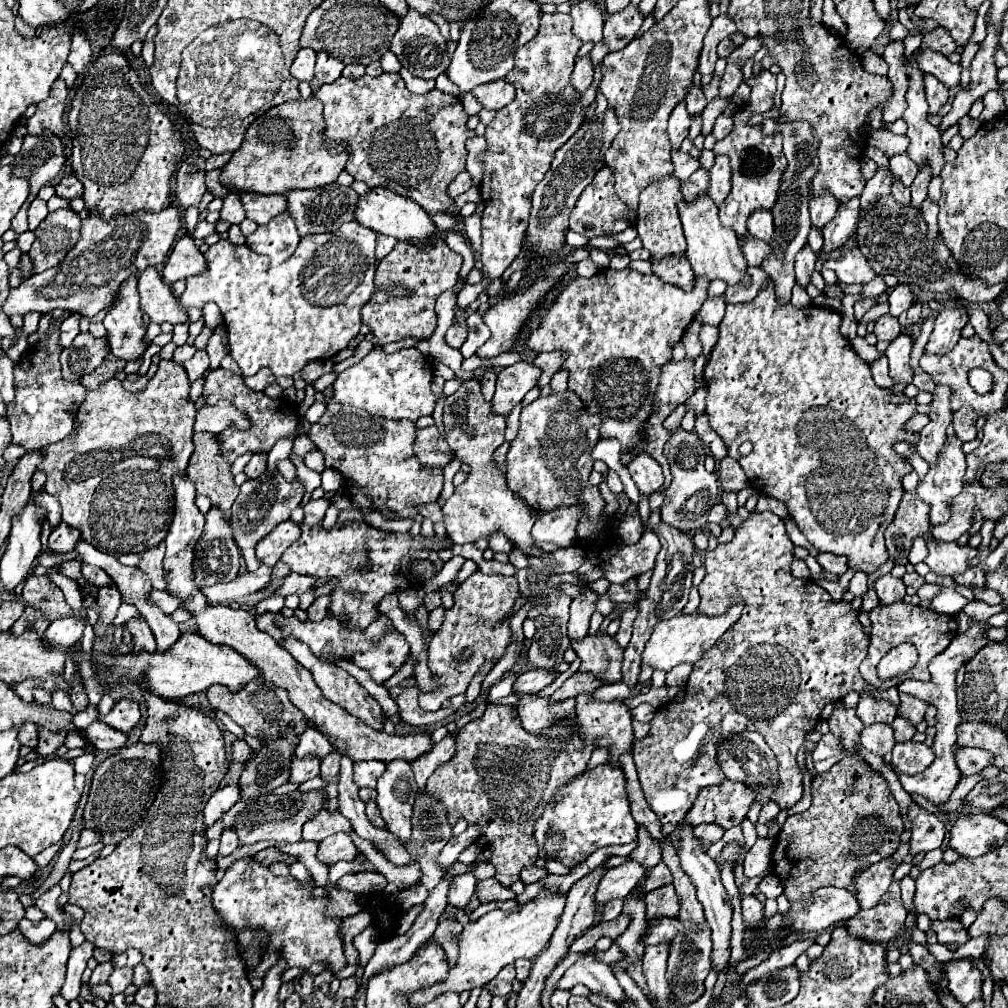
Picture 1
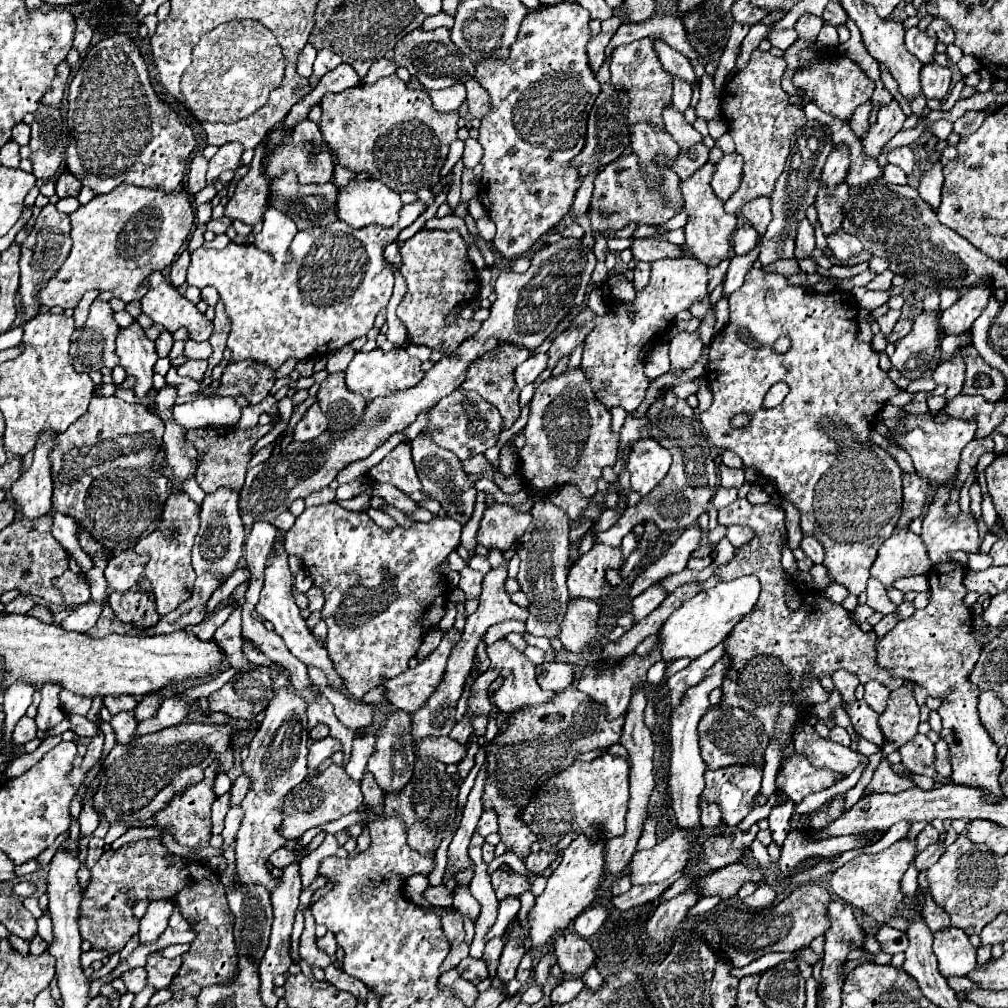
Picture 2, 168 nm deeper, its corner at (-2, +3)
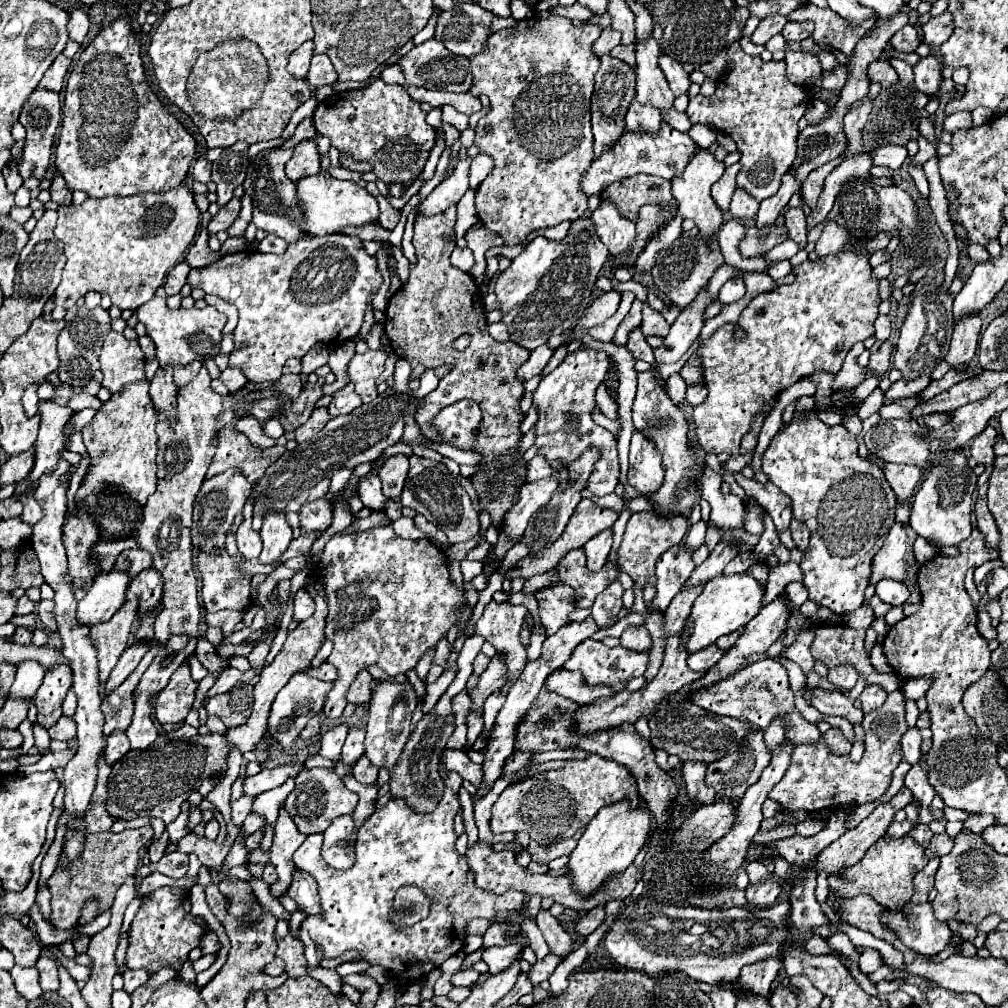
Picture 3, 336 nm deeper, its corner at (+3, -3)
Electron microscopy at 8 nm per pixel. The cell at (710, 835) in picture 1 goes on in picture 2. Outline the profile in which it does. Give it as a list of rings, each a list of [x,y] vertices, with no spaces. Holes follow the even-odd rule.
[[[701,802],[701,824],[707,828],[707,830],[717,830],[719,826],[723,826],[721,822],[721,812],[715,804],[709,804],[709,802]]]

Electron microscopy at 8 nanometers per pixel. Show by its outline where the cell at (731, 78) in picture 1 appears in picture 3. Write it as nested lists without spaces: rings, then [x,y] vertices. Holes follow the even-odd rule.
[[[772,14],[772,16],[762,18],[760,26],[758,26],[756,32],[752,34],[752,42],[754,42],[754,44],[766,44],[774,34],[780,34],[780,32],[782,32],[782,28],[784,28],[786,22],[788,22],[788,20],[786,20],[784,16],[780,16],[780,14]]]

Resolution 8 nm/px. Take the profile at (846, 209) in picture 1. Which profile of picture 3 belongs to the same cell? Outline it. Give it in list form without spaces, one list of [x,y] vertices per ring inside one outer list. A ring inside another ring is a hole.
[[[836,158],[836,160],[832,160],[832,162],[826,162],[824,166],[820,166],[820,168],[816,168],[816,170],[812,170],[812,174],[808,174],[808,178],[804,180],[804,184],[802,184],[802,194],[804,194],[804,200],[806,200],[806,204],[812,208],[812,206],[816,206],[816,200],[818,200],[818,196],[820,196],[820,190],[822,190],[822,186],[824,186],[824,180],[826,180],[826,176],[838,166],[838,164],[842,164],[844,162],[844,158]]]

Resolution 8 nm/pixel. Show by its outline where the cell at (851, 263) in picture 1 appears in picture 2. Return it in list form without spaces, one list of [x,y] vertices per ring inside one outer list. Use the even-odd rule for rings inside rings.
[[[843,230],[829,236],[827,244],[829,244],[829,248],[833,250],[833,254],[839,262],[847,262],[847,260],[851,260],[851,258],[855,258],[863,252],[863,244],[855,236],[851,236]]]

